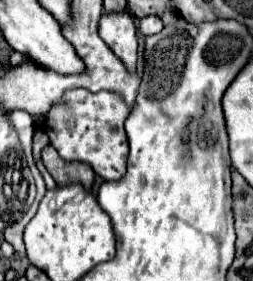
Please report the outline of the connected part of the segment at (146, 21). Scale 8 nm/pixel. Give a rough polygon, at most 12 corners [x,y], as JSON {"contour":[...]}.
{"contour":[[156,16],[140,20],[144,36],[158,34],[164,24]]}

